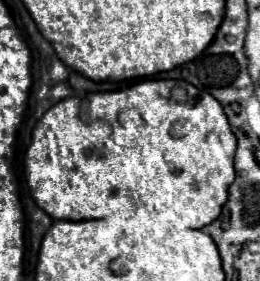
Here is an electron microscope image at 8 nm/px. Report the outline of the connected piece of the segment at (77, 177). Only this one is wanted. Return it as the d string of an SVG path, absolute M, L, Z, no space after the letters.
M146 79L140 83L134 83L122 91L106 91L106 93L86 93L80 97L68 97L58 101L54 107L50 107L44 117L36 123L32 131L32 143L24 157L24 173L26 183L32 191L32 197L40 209L44 209L52 219L68 219L68 221L82 221L82 219L104 219L112 213L118 213L118 209L124 211L126 199L134 199L144 203L148 211L154 211L156 215L168 217L170 221L178 221L190 229L202 229L218 219L226 199L228 199L228 187L234 181L234 151L236 151L236 137L228 125L228 119L222 111L222 105L206 91L196 89L194 85L186 81L176 79Z

